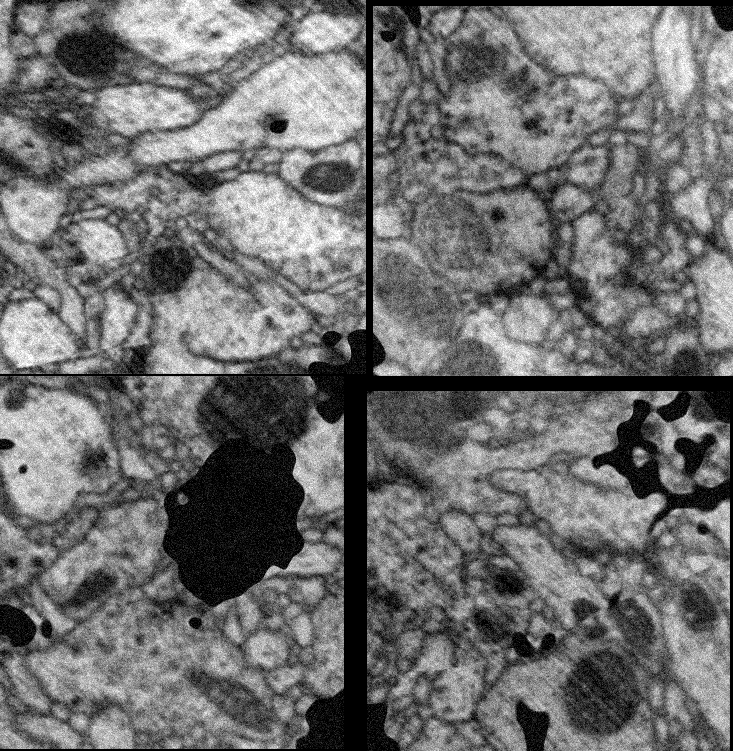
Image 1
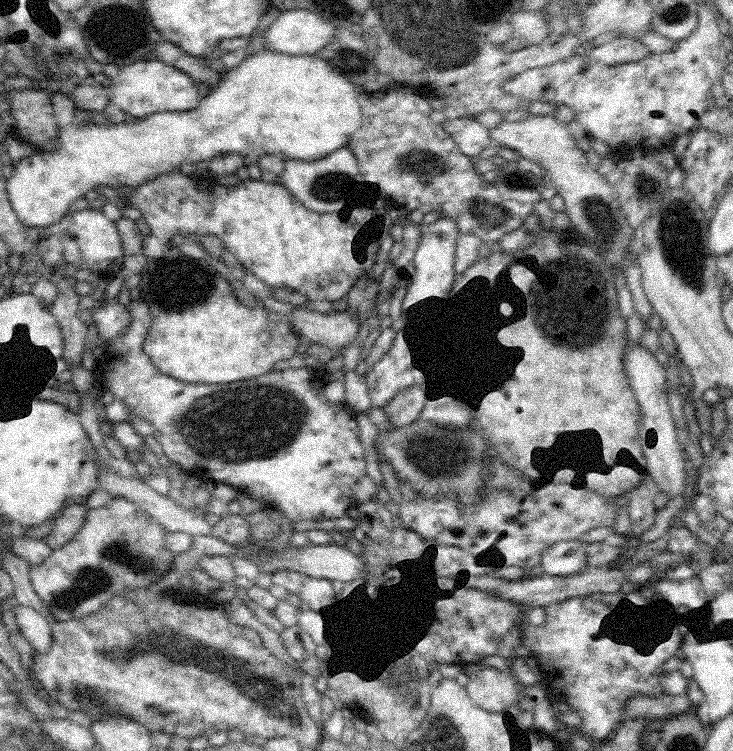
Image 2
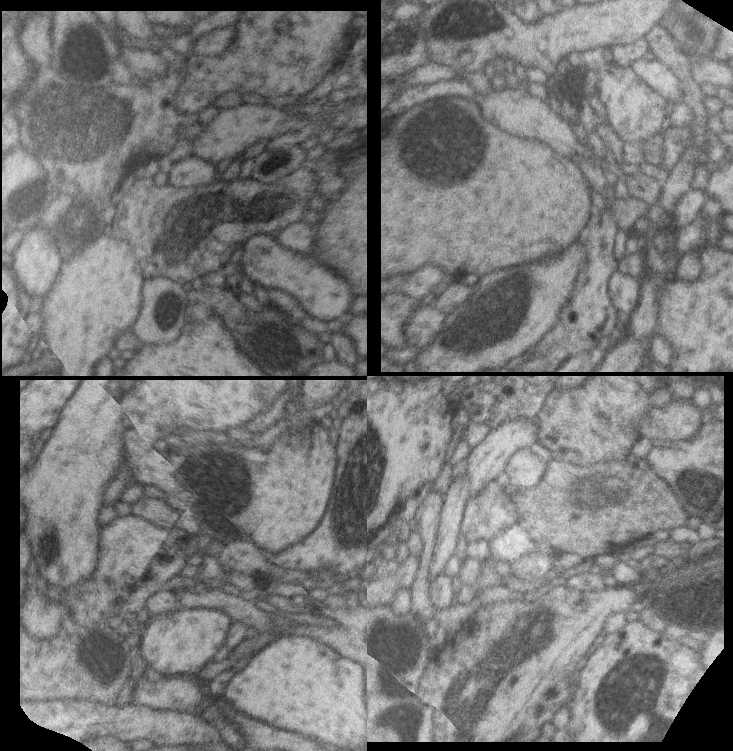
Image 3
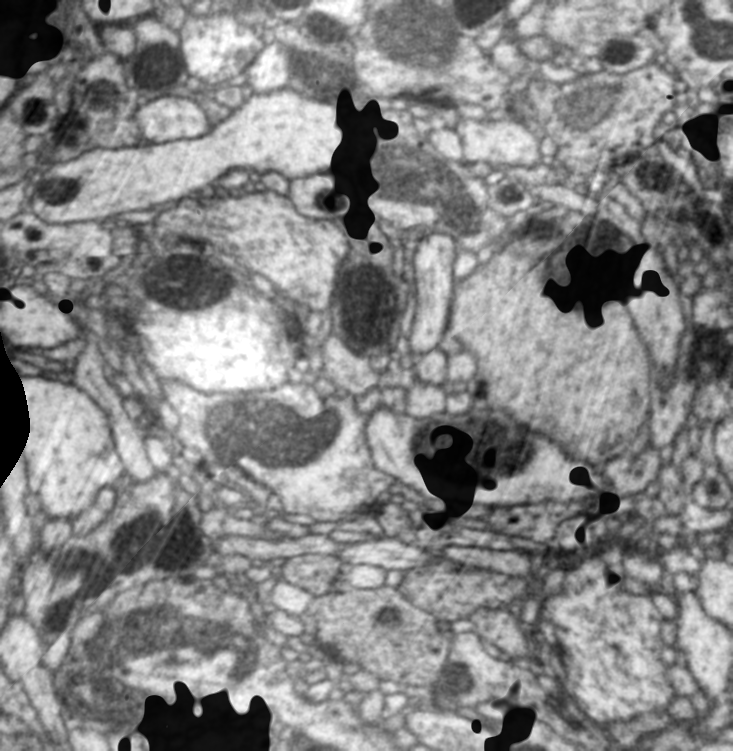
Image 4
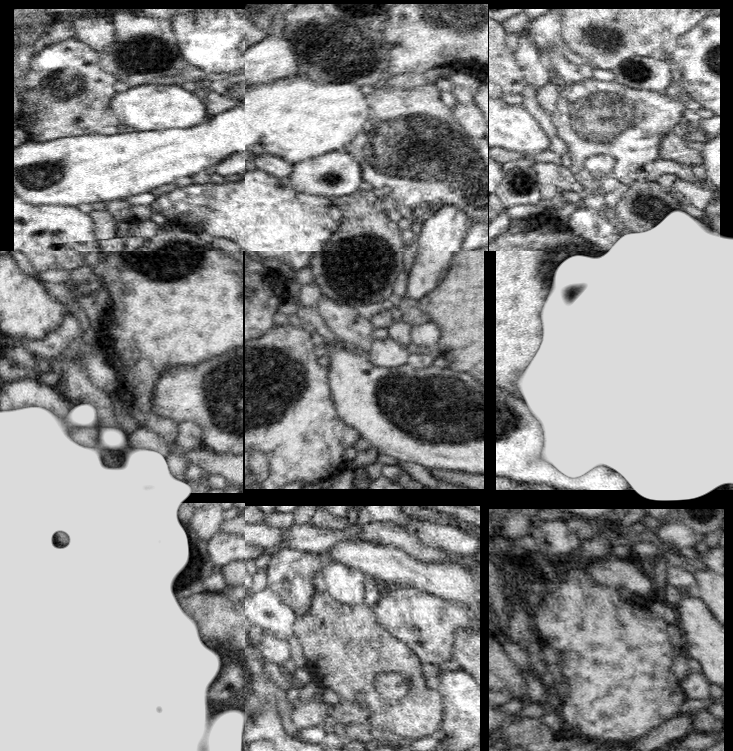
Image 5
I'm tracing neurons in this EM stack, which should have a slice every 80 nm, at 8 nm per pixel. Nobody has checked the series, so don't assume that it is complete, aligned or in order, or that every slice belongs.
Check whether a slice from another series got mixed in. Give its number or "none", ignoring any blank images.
none

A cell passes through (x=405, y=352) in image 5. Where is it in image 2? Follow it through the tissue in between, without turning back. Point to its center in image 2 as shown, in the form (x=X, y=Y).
(x=404, y=408)

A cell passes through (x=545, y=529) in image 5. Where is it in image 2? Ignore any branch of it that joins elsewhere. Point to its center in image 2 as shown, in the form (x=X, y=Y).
(x=565, y=560)

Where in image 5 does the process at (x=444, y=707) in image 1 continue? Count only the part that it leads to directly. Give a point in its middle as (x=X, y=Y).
(x=441, y=236)

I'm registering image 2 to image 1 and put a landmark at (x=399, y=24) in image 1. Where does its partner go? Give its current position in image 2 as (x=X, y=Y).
(x=355, y=413)

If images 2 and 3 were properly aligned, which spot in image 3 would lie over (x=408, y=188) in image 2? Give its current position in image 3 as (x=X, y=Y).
(x=203, y=252)

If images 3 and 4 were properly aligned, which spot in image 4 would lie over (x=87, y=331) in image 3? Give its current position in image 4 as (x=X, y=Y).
(x=256, y=145)

